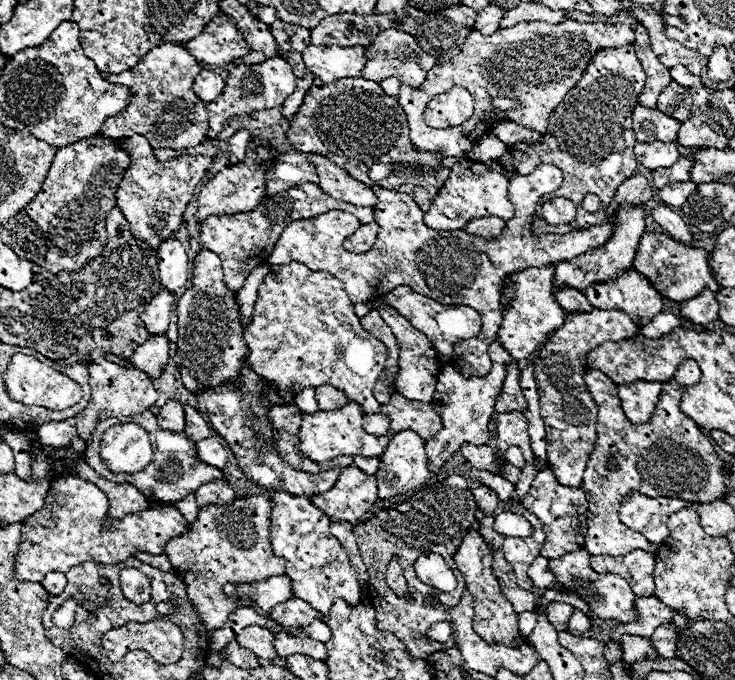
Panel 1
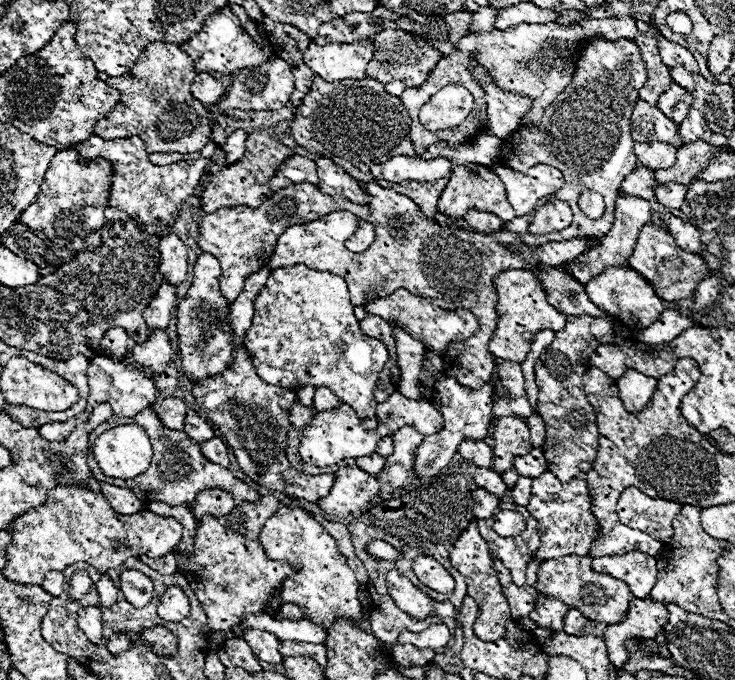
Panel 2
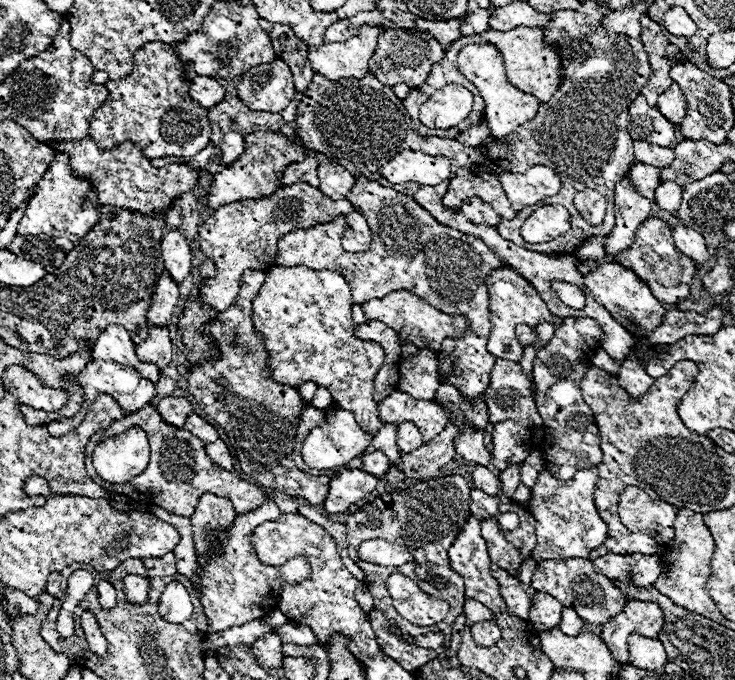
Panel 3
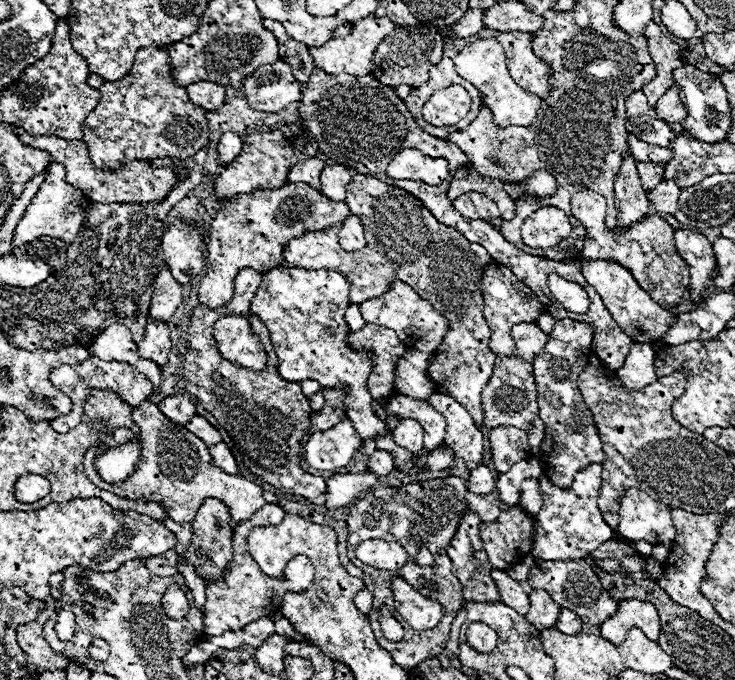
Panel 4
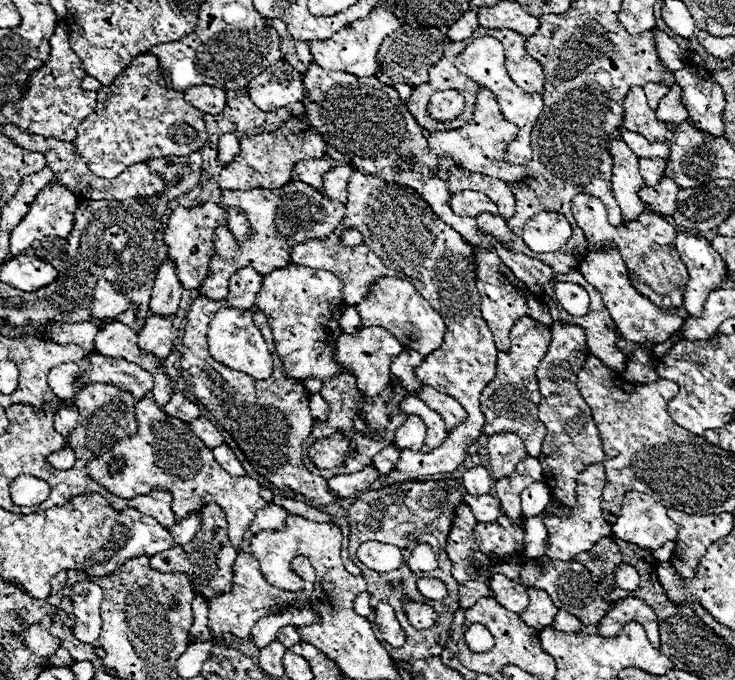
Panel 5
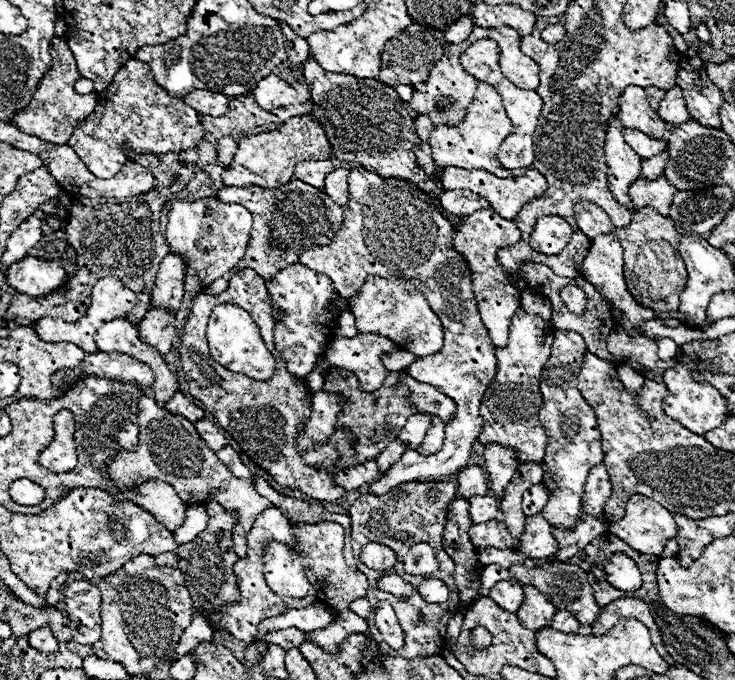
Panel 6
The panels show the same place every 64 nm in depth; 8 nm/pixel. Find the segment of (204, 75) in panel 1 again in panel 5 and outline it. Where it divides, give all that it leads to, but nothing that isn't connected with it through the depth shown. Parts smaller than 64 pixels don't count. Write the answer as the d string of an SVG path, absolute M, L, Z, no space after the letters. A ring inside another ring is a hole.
M206 84L186 90L184 98L204 114L220 114L226 106L226 92L222 88L210 88Z

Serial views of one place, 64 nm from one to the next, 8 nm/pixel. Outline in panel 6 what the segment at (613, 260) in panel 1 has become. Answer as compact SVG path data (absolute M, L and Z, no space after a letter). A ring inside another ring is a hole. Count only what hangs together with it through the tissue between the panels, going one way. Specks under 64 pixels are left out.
M612 120L610 128L606 132L606 164L608 164L608 182L610 192L622 204L624 208L630 208L630 212L636 212L628 188L634 184L634 180L640 176L640 156L634 154L634 150L624 142L622 136L622 124L620 120Z

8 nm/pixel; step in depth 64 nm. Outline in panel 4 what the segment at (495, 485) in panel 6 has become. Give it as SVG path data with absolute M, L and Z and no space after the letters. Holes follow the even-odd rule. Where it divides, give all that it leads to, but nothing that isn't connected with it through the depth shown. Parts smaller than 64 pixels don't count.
M498 426L490 432L490 448L492 448L492 462L498 474L508 472L512 464L518 460L530 458L528 436L520 428L514 426Z

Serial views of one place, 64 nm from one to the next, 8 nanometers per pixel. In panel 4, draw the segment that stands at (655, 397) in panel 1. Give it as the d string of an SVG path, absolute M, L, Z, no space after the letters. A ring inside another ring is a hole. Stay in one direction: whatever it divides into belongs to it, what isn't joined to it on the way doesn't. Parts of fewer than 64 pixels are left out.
M634 342L624 366L616 372L616 376L620 378L622 386L626 386L630 390L646 388L646 384L652 384L654 380L658 380L658 376L654 374L654 348L652 348L652 344Z

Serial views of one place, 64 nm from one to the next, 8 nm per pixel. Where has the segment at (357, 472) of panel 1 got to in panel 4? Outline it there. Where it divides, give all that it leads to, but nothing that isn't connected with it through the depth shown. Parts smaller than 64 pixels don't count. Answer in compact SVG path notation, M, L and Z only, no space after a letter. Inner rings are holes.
M358 472L358 474L334 474L328 478L328 502L326 508L336 510L348 506L352 498L358 498L362 492L370 492L378 476L372 472Z

